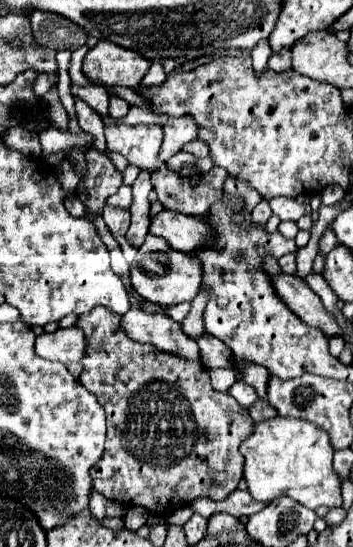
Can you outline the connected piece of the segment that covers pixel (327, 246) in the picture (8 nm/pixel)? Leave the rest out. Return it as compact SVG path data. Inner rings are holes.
M328 226L320 238L320 254L326 256L332 248L336 248L336 234L332 232L332 226Z

